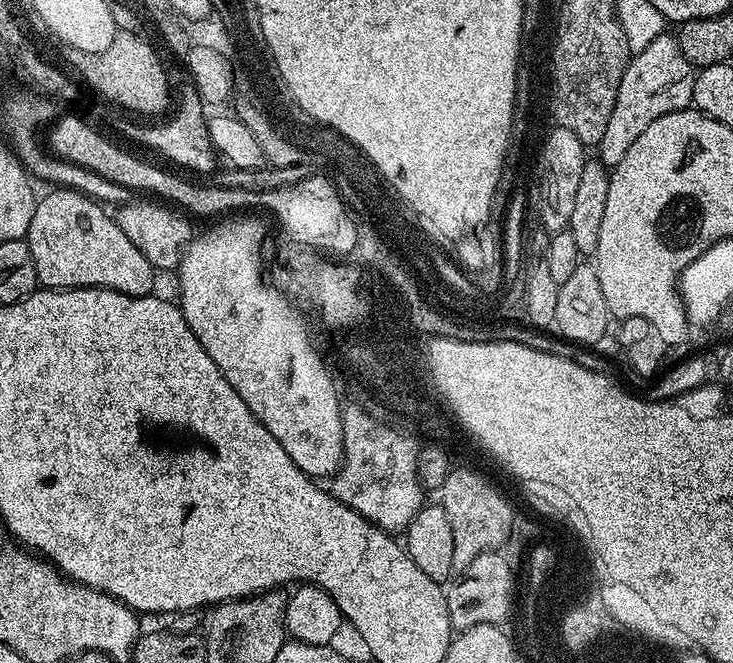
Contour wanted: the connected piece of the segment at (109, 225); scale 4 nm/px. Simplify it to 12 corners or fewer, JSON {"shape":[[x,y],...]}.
{"shape":[[39,197],[27,237],[45,289],[147,296],[157,273],[100,204]]}

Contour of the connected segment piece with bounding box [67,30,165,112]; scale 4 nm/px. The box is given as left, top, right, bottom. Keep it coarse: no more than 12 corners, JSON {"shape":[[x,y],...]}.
{"shape":[[117,31],[106,50],[67,57],[95,84],[140,111],[164,109],[160,65]]}

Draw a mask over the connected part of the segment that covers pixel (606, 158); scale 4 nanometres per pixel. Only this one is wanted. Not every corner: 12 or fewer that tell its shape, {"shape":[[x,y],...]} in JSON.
{"shape":[[675,35],[654,38],[622,74],[605,166],[662,114],[692,104],[696,72]]}

